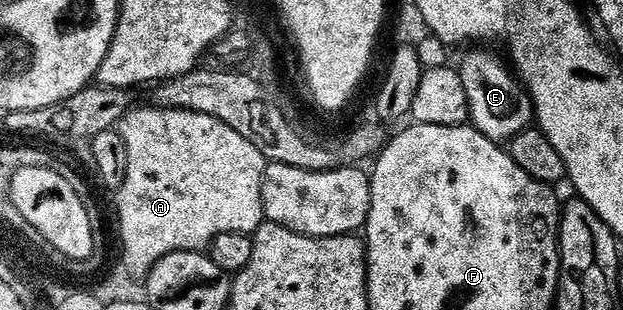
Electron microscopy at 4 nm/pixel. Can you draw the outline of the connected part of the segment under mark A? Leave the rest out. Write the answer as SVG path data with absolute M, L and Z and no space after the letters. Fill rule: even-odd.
M150 108L151 110L132 109L130 114L125 115L117 129L120 136L125 140L125 149L129 151L129 172L125 174L125 184L117 192L119 198L119 234L123 237L122 261L134 271L136 275L146 275L166 254L172 254L178 250L206 251L211 242L217 236L225 232L241 232L242 234L254 235L255 231L263 225L263 201L261 200L261 184L263 183L263 173L268 163L265 161L261 151L245 136L233 132L229 124L221 124L221 120L213 120L213 116L205 116L197 112L188 110L161 110Z

